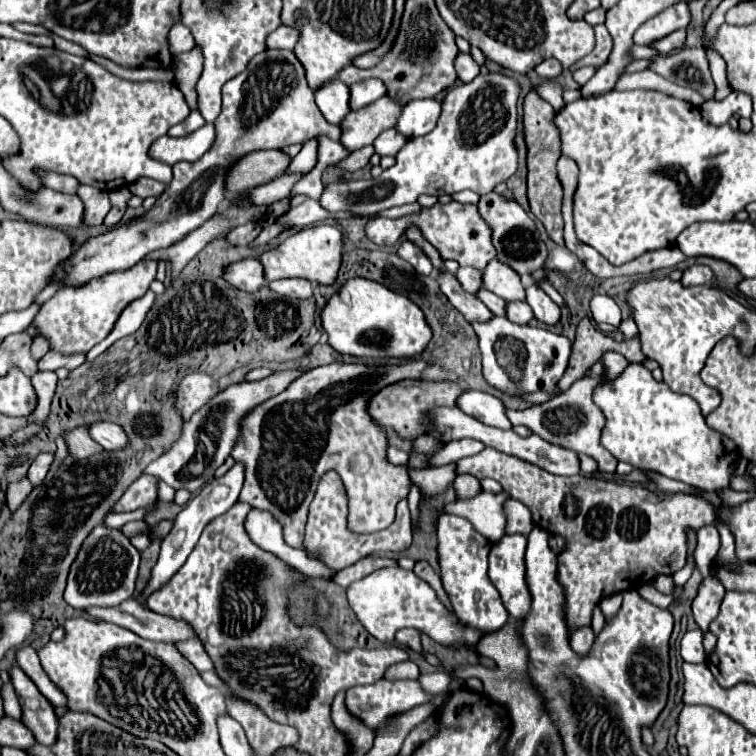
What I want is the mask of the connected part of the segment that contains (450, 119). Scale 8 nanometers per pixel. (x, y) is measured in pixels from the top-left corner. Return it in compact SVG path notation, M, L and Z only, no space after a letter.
M487 72L477 74L475 80L467 84L453 86L447 96L443 98L443 112L435 126L425 136L411 138L407 144L399 150L397 164L393 168L383 170L379 178L369 180L353 180L353 182L337 182L325 186L325 192L319 200L319 204L333 212L355 212L361 216L373 216L379 210L401 206L409 202L417 202L423 194L443 196L443 194L455 194L461 190L473 190L477 194L491 192L497 184L507 182L517 172L517 146L515 146L515 132L517 132L517 100L519 100L521 86L515 78L501 74L501 72Z

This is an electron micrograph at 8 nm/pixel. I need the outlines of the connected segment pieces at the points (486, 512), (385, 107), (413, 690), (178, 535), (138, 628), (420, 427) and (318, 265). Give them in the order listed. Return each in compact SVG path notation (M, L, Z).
M481 492L469 500L455 500L453 504L447 504L443 512L455 512L457 516L469 520L481 536L485 536L491 542L497 542L505 534L503 502L507 498L509 498L507 492L501 494Z
M387 94L365 108L349 112L345 122L341 124L343 130L341 144L351 152L367 144L373 144L373 140L381 132L397 126L401 112L403 112L403 104L397 98L389 98Z
M379 680L347 692L347 708L373 732L377 732L391 714L405 712L427 700L429 696L421 690L417 680Z
M235 462L235 466L233 466L223 478L215 478L213 482L209 482L209 484L201 490L201 494L195 496L195 498L177 514L175 526L173 526L173 530L163 538L159 560L157 560L157 564L155 564L153 570L151 570L151 578L149 578L147 586L145 586L145 590L141 592L141 598L143 598L143 600L147 600L147 598L153 594L153 590L157 592L159 588L163 588L165 582L169 582L169 580L173 578L173 574L177 574L177 570L185 564L187 556L191 554L191 550L195 548L197 540L201 538L203 528L205 528L211 520L215 520L217 516L225 514L225 512L237 502L239 492L241 492L241 486L243 486L243 466L241 466L239 462Z
M135 598L125 600L121 606L115 608L93 608L87 610L97 620L107 620L119 626L125 626L147 640L159 640L159 642L185 642L189 638L197 638L193 626L187 622L181 622L177 618L169 618L163 614L157 614L137 602Z
M403 380L403 382L395 382L389 384L385 388L381 388L379 392L375 392L373 396L369 396L367 400L367 412L371 416L373 422L377 422L377 426L385 428L385 430L393 430L397 432L401 438L413 440L425 434L425 430L429 432L433 422L429 422L427 412L437 408L437 406L457 406L457 398L463 394L465 390L455 384L455 382L433 382L433 380Z
M329 224L311 226L305 230L295 232L277 248L265 252L261 256L261 264L265 266L265 278L279 280L279 278L305 278L315 284L331 286L337 280L337 272L343 260L343 234Z

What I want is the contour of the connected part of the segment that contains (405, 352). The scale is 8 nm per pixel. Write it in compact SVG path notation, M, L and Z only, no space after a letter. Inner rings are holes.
M351 278L343 288L329 298L321 314L323 328L329 334L329 344L355 358L385 360L385 358L413 358L421 354L433 338L425 314L409 298L391 292L383 284L365 278Z

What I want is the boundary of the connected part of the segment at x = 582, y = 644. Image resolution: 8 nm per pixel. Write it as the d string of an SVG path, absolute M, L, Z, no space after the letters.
M591 626L587 628L579 628L571 634L571 648L575 650L575 654L581 654L581 656L587 656L591 646L593 646L593 640L595 640L595 634L591 630Z

